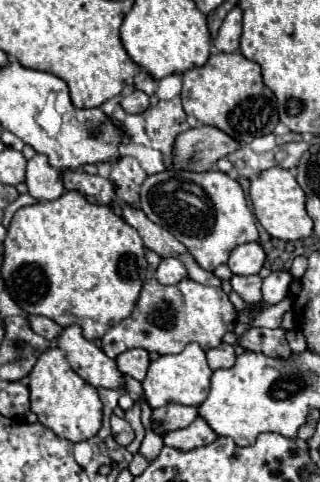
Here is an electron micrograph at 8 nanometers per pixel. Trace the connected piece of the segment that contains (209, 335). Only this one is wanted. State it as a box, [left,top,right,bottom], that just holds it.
[102,277,238,359]

